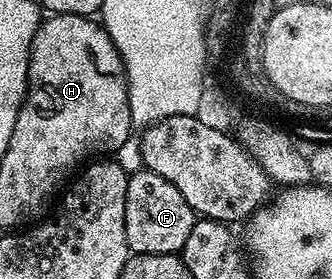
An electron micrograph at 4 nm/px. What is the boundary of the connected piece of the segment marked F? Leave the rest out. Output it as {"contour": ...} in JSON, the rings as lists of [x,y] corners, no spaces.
{"contour":[[[146,167],[127,178],[125,191],[125,239],[132,254],[165,255],[178,254],[193,231],[197,215],[185,201],[185,195],[169,179],[149,171]]]}

